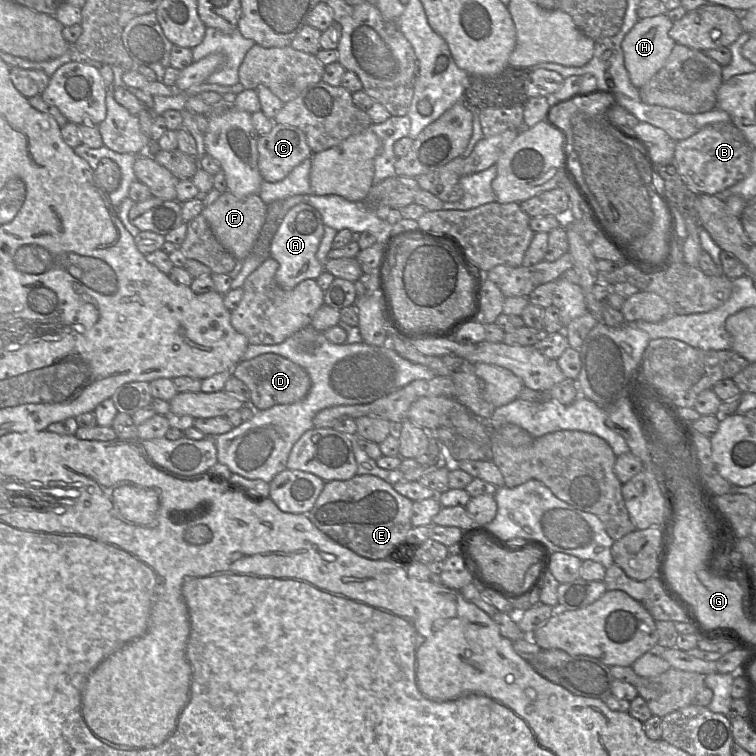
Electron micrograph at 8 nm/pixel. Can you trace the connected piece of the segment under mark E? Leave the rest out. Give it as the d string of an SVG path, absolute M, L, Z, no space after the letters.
M356 474L354 477L348 480L331 480L327 481L324 484L324 487L319 494L313 508L306 514L310 521L327 536L333 539L338 544L352 550L356 554L368 558L368 559L387 559L395 555L396 551L403 551L404 546L408 543L406 542L406 536L408 531L411 529L411 510L412 510L413 501L409 498L398 493L389 482L385 481L374 475L368 474Z

